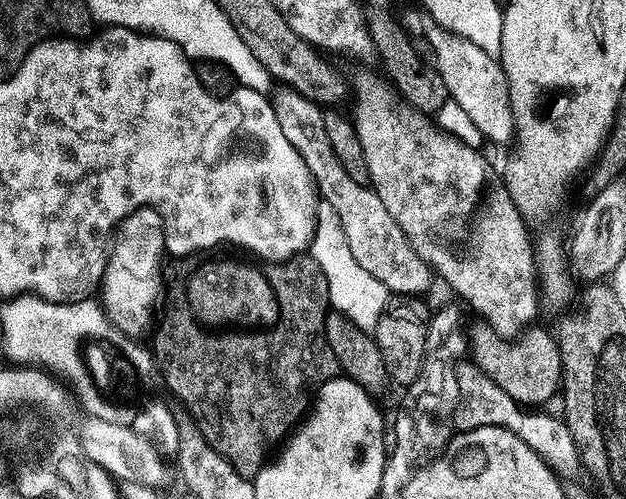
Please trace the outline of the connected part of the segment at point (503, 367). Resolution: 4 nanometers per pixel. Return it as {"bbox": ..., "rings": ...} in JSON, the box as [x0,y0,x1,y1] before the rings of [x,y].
{"bbox":[471,324,563,408],"rings":[[[481,324],[471,332],[471,358],[476,362],[478,368],[507,396],[511,396],[516,402],[526,408],[537,408],[540,402],[545,402],[553,393],[558,393],[563,382],[563,371],[561,368],[561,353],[557,347],[557,339],[552,333],[545,330],[533,330],[529,328],[524,331],[509,346],[504,338],[501,338],[488,324]]]}

